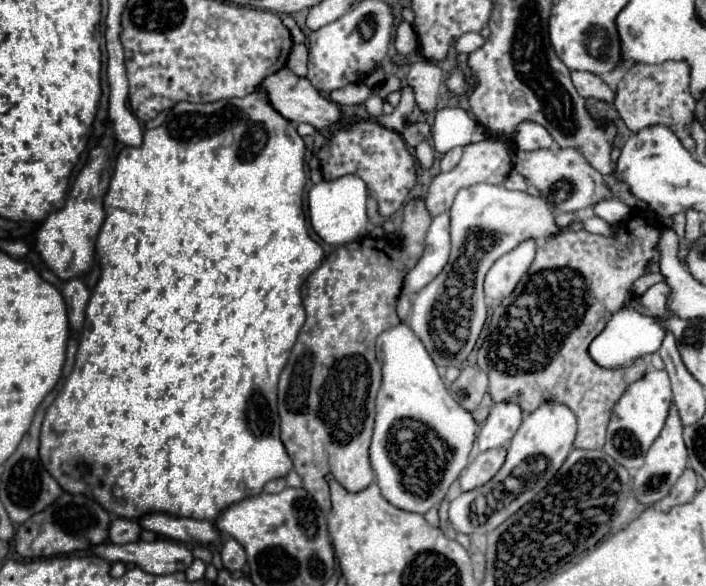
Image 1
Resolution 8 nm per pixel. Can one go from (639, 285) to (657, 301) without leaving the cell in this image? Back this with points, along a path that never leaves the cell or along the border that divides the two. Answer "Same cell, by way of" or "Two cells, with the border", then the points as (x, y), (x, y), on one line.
Two cells, with the border (640, 297), (642, 297), (654, 284), (665, 283)

